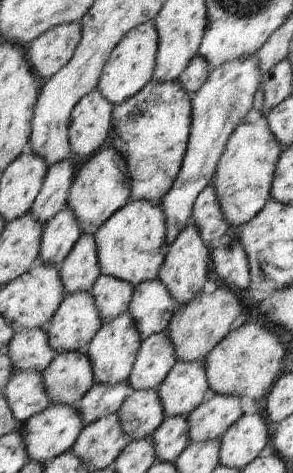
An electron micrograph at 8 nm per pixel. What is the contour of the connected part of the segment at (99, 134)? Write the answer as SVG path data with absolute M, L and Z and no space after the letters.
M97 89L83 96L72 109L69 143L74 155L90 156L109 142L114 105Z

